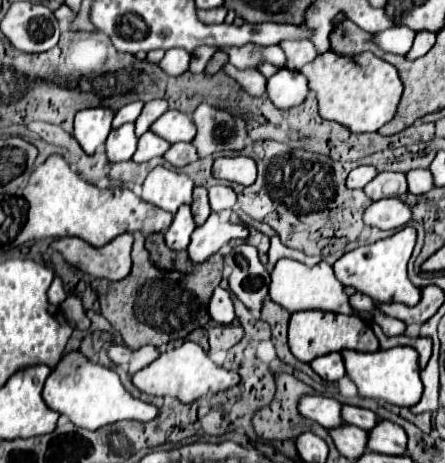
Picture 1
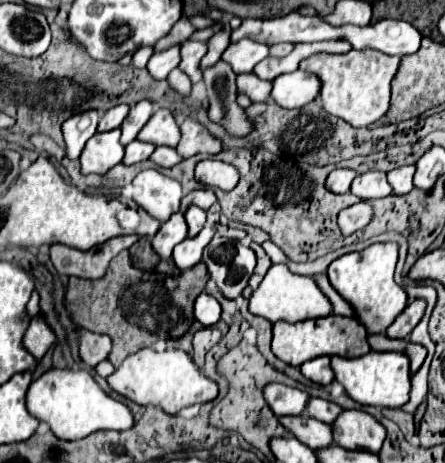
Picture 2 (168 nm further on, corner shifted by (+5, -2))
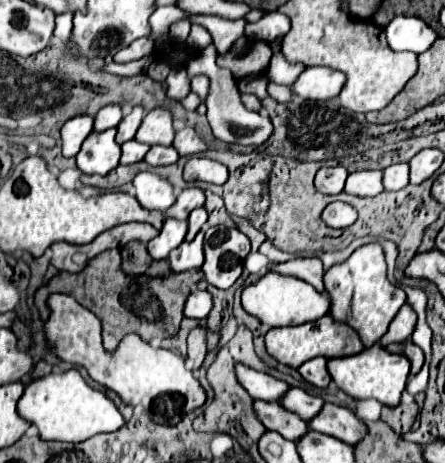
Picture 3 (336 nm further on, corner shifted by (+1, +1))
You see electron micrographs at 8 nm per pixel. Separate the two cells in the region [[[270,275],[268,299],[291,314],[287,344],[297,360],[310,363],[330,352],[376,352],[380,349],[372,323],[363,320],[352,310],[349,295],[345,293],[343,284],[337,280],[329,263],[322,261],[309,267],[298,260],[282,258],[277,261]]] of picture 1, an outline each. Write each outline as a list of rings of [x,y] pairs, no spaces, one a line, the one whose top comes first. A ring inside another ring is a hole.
[[[282,258],[277,261],[270,275],[268,299],[289,311],[290,314],[306,310],[321,310],[336,314],[356,315],[343,284],[335,277],[332,266],[325,261],[309,267],[298,260]]]
[[[306,310],[291,314],[288,322],[287,344],[297,360],[310,363],[319,356],[330,352],[353,350],[356,352],[376,352],[380,344],[372,330],[372,323],[359,315],[336,314],[321,310]]]

